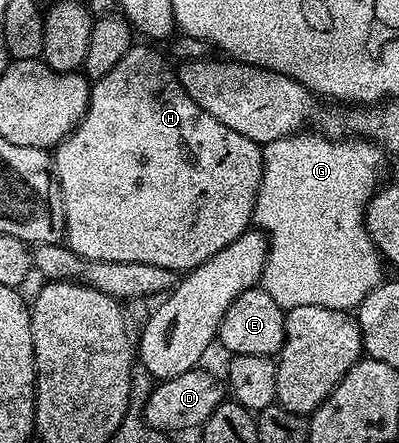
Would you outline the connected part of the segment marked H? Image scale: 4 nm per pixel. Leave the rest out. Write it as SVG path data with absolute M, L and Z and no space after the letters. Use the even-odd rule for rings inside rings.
M144 45L148 46L131 46L126 56L122 56L122 60L118 60L118 64L114 64L114 68L106 72L106 76L91 83L88 110L84 114L84 119L59 146L55 147L54 173L56 182L60 185L60 199L64 205L64 237L68 249L90 260L154 264L158 268L187 272L210 260L210 256L222 252L222 248L238 240L238 236L242 236L245 230L253 225L252 213L264 175L264 151L261 143L242 136L242 132L234 132L234 128L226 128L222 120L214 120L210 112L198 108L198 104L194 104L194 100L186 96L176 70L168 67L167 60L152 47L155 45Z

